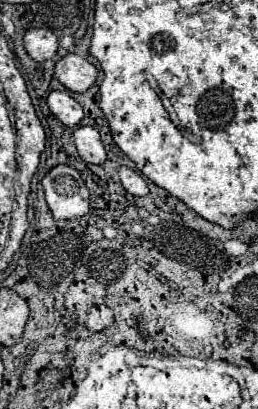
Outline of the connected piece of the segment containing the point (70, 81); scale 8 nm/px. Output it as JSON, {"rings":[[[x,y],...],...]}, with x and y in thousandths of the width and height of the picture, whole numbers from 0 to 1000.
{"rings":[[[264,130],[209,164],[209,188],[279,227],[349,218],[380,188],[380,169],[326,139]]]}

